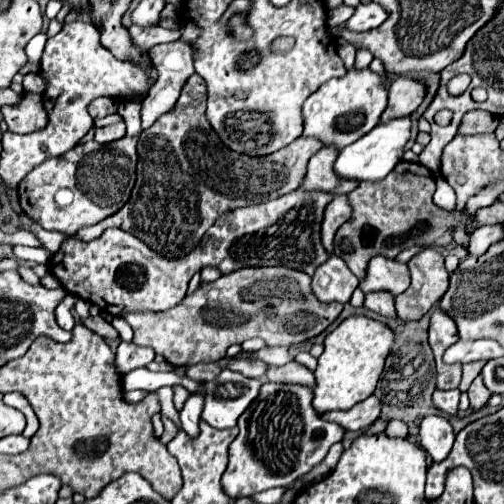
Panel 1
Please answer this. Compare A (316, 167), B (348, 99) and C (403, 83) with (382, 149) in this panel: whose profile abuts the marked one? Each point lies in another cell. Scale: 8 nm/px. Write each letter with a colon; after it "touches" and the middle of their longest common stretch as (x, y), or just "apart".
A: touches (337, 174)
B: touches (359, 138)
C: touches (394, 118)

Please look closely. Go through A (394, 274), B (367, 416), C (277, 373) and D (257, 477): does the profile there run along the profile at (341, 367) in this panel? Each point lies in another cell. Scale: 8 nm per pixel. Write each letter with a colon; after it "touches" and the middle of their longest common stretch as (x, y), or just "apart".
A: apart
B: touches (349, 408)
C: touches (314, 380)
D: touches (312, 403)

